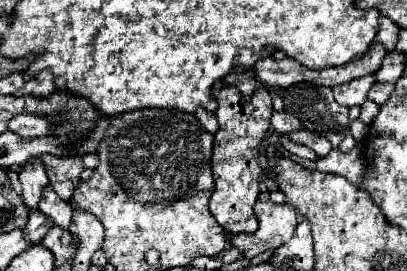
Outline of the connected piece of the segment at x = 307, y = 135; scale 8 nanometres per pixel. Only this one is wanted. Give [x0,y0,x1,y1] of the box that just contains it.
[287,130,331,156]

